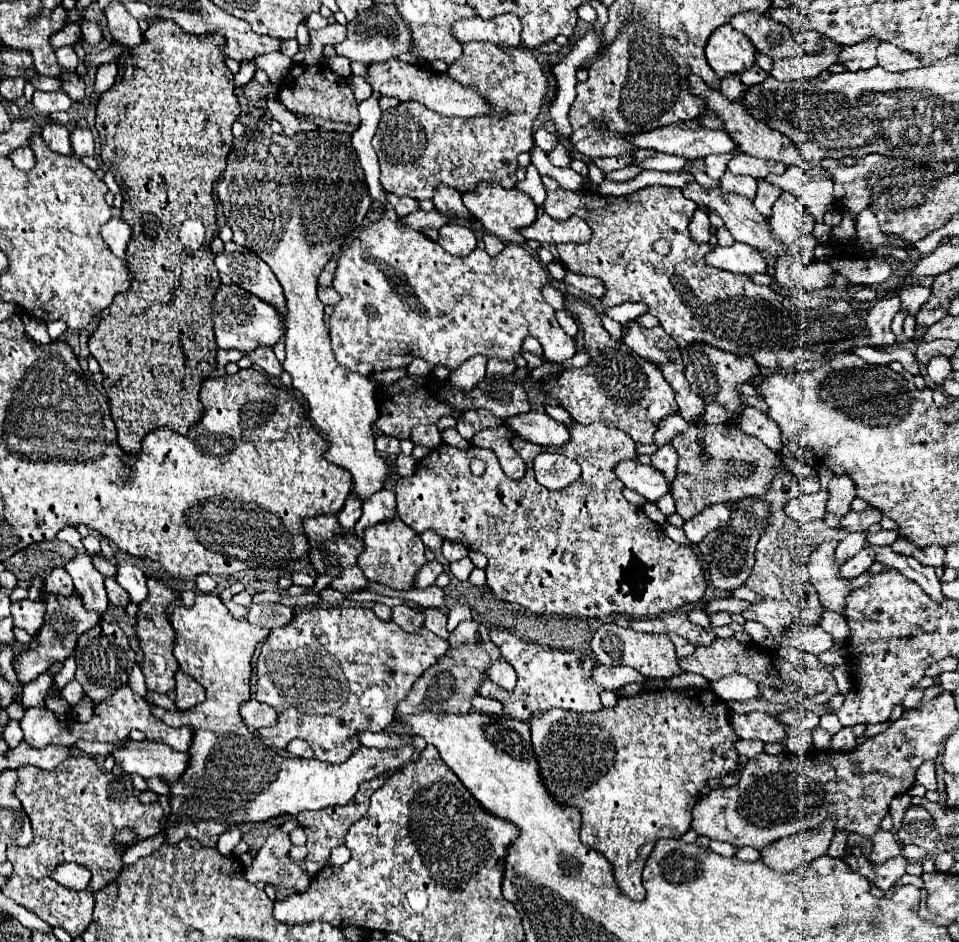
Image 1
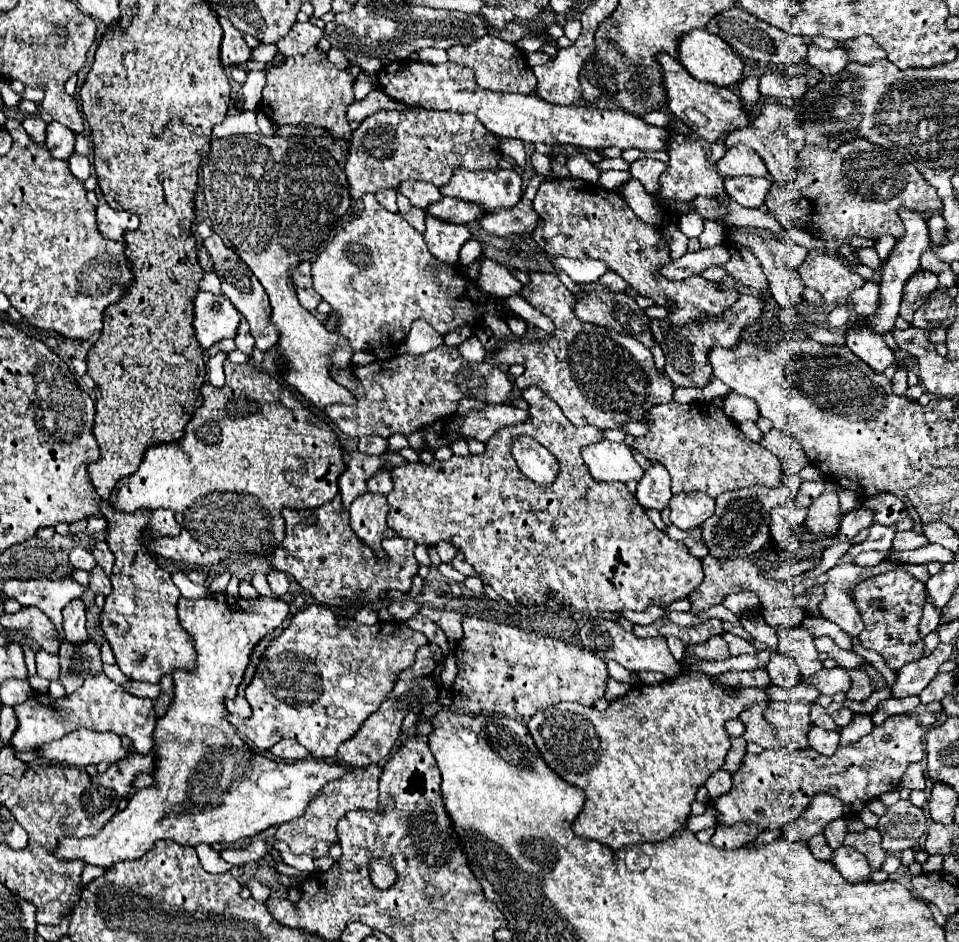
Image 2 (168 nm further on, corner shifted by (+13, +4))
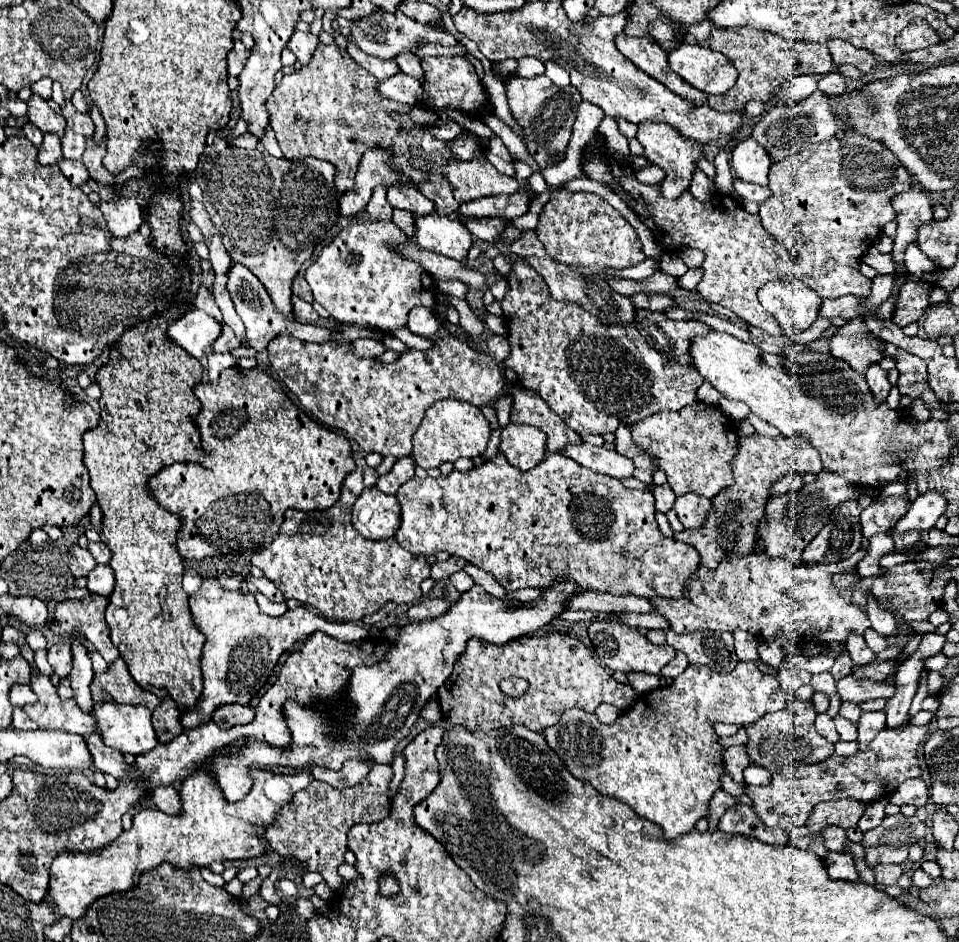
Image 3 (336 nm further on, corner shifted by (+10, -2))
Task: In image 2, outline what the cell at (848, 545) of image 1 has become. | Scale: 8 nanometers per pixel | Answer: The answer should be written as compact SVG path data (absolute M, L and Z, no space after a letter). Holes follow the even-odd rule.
M866 508L852 510L852 512L848 512L848 514L842 516L836 538L840 542L850 542L862 528L868 528L872 524L874 524L874 518L872 518L872 512L870 510L866 510Z

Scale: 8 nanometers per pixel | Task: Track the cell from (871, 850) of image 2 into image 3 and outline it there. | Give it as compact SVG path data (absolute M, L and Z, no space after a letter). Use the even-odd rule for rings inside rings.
M895 864L875 866L875 878L877 878L879 886L893 886L893 884L897 884L901 874L903 874L903 868L895 866Z

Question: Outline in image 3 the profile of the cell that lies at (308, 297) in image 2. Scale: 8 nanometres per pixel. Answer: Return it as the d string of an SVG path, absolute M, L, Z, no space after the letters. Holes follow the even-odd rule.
M293 296L291 304L293 304L293 316L295 316L299 322L317 324L319 314L313 310L313 306L311 306L311 304L307 304L307 302L305 302L305 300L301 300L299 296Z

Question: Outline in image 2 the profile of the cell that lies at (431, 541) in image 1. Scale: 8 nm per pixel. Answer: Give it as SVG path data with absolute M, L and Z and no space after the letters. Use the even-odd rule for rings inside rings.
M340 496L312 510L284 510L282 516L286 520L286 538L270 556L270 564L276 570L294 576L318 602L328 606L348 606L356 602L358 592L364 592L364 602L376 602L380 590L410 590L412 576L418 570L414 558L416 542L400 536L384 540L388 562L376 560L372 550L366 544L360 544L350 528L348 512L340 506Z

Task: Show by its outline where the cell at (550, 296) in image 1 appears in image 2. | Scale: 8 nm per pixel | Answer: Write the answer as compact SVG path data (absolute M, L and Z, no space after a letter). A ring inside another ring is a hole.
M484 260L482 262L478 286L484 292L496 294L498 298L500 296L504 296L504 298L506 296L514 296L514 294L518 294L524 288L524 284L518 282L508 268L504 268L502 264L498 264L494 260Z

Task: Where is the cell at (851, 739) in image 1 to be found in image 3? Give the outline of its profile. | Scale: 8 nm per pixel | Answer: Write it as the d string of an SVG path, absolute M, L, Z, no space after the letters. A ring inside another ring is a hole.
M863 712L863 716L859 718L859 750L865 750L871 740L877 736L877 732L881 732L885 728L885 712Z

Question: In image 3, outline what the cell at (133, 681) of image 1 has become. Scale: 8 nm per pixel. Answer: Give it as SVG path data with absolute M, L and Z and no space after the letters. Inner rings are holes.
M93 594L81 600L63 600L61 604L55 606L49 628L51 632L65 638L83 636L95 646L103 660L111 664L119 656L119 650L113 646L109 638L109 626L105 622L107 604L109 598Z

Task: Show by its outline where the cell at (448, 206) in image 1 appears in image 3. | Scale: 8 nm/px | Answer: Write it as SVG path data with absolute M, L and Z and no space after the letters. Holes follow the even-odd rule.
M391 186L387 192L387 202L393 208L401 208L401 210L411 212L413 216L427 216L427 214L435 212L435 204L411 186L399 186L399 188Z

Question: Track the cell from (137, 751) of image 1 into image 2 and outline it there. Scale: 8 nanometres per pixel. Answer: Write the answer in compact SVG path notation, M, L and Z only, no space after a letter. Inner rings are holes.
M74 730L66 734L60 740L48 742L44 746L38 746L38 752L52 760L52 762L64 762L72 766L88 766L88 764L116 764L116 760L124 760L130 748L124 748L122 738L114 732L94 732L94 730Z

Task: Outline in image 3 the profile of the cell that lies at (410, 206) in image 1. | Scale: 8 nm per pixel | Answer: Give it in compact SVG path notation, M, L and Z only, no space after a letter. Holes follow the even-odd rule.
M377 186L373 190L373 196L367 204L367 212L375 220L391 220L393 208L387 204L387 188L385 186Z

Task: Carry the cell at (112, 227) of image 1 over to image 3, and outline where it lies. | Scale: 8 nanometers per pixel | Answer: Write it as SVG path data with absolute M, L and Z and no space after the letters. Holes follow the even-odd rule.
M117 196L117 198L109 198L109 200L101 200L99 208L105 214L109 232L113 236L119 236L119 238L131 236L143 224L141 206L137 204L135 198Z

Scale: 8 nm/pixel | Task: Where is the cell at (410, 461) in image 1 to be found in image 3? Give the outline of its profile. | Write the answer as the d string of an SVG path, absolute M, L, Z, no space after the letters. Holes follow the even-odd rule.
M355 454L355 464L357 464L357 468L345 478L345 486L347 486L353 494L359 496L363 488L375 486L375 482L377 482L377 470L369 468L369 466L365 464L365 458L359 456L359 454Z

